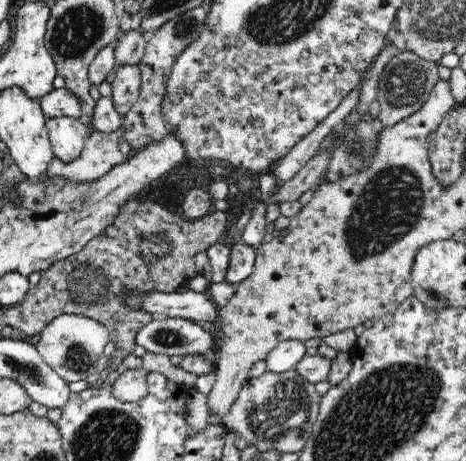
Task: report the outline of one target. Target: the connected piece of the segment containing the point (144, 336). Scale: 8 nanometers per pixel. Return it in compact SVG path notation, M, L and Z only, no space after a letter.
M156 318L138 331L136 345L151 353L168 357L202 355L214 360L214 336L192 320Z

